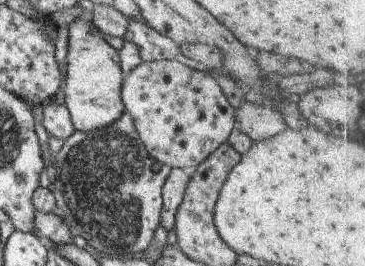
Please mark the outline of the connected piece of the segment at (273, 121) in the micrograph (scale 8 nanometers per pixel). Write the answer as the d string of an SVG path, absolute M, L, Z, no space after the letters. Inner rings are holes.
M244 100L234 111L234 123L250 140L258 142L284 128L281 114L263 102L249 102Z

